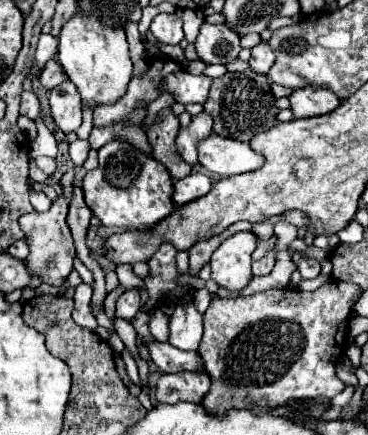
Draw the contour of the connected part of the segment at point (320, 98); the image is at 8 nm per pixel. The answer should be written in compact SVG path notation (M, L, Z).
M304 86L290 94L290 102L294 118L310 118L336 110L342 100L336 94L330 94L326 86Z

